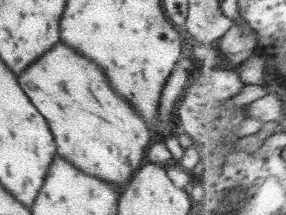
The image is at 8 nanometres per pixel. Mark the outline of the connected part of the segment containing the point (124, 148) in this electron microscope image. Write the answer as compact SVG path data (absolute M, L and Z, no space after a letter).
M60 42L52 47L52 51L44 53L36 63L30 63L17 76L17 84L48 123L56 143L56 153L84 175L102 179L114 185L118 194L122 194L134 171L144 163L146 149L152 139L144 123L134 115L134 109L130 109L114 91L110 91L102 71L94 67L88 59L72 53L72 49L64 47Z

